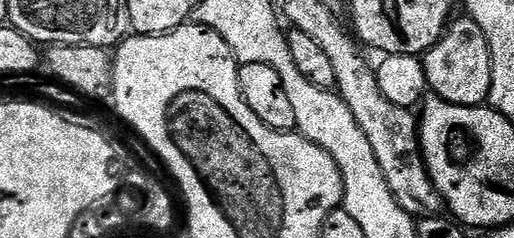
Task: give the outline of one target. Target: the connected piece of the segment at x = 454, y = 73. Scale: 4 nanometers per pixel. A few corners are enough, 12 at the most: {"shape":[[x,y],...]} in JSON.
{"shape":[[457,16],[423,54],[428,88],[483,106],[492,56],[482,27]]}

